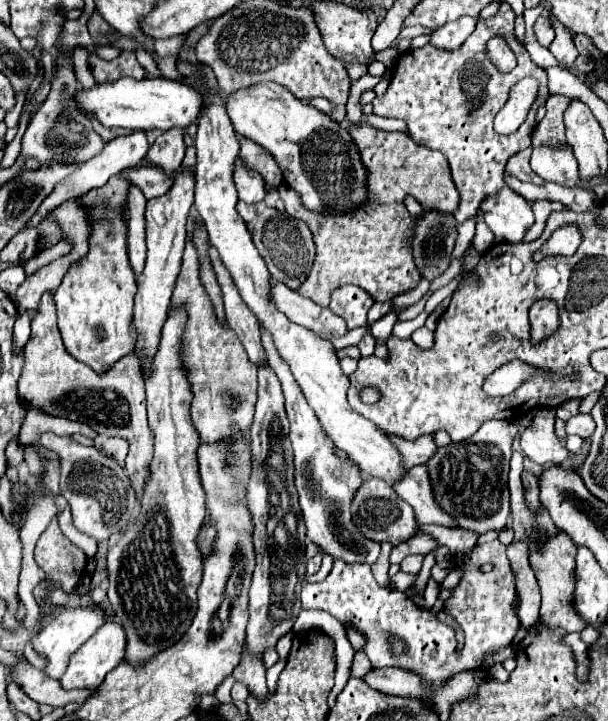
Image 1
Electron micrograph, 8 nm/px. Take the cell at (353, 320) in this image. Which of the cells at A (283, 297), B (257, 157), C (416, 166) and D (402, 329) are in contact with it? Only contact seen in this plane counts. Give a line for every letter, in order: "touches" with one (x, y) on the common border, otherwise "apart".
A: touches (339, 315)
B: apart
C: touches (354, 285)
D: apart

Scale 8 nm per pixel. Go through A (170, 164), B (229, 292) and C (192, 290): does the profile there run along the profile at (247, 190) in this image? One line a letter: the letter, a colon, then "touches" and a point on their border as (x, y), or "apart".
A: apart
B: apart
C: apart

